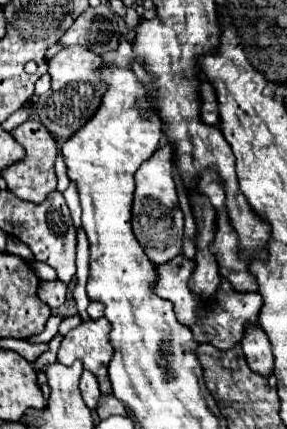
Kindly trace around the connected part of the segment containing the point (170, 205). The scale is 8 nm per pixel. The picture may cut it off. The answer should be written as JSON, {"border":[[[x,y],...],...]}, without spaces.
{"border":[[[163,145],[159,151],[141,165],[135,173],[135,201],[133,201],[133,231],[137,241],[141,243],[145,255],[155,263],[163,265],[181,253],[181,237],[183,237],[183,213],[177,201],[177,189],[173,183],[173,155],[171,147]]]}

